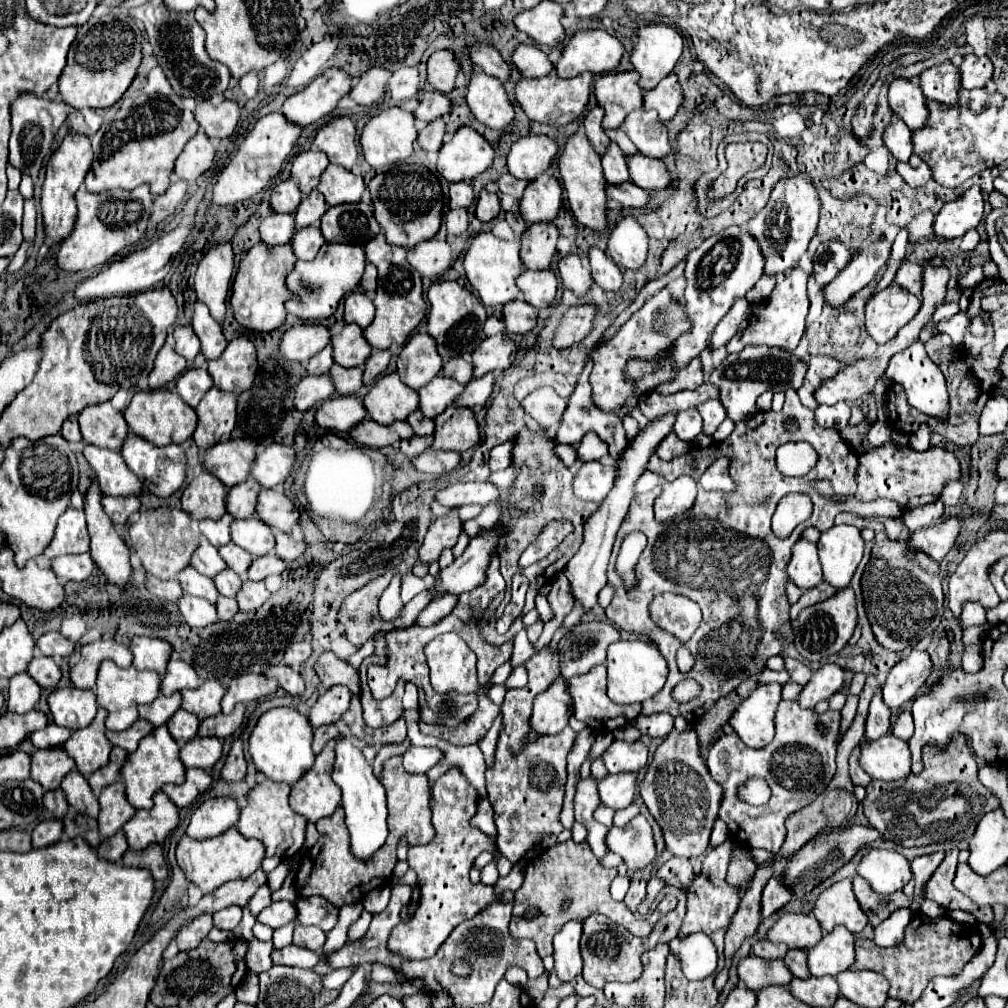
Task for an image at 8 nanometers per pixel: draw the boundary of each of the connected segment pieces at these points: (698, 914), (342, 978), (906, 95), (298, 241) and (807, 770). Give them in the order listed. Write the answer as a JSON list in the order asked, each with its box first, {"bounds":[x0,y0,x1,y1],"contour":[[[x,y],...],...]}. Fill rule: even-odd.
[{"bounds":[684,839,740,973],"contour":[[[728,839],[722,845],[718,845],[712,851],[708,851],[708,855],[706,855],[706,859],[702,863],[702,871],[694,877],[692,885],[686,889],[686,895],[688,895],[688,911],[686,911],[686,917],[684,917],[684,927],[690,925],[690,931],[700,929],[706,935],[710,935],[710,939],[714,941],[714,945],[718,949],[718,955],[720,955],[720,963],[718,963],[716,973],[724,965],[724,957],[722,957],[724,935],[726,935],[726,929],[732,923],[732,917],[734,917],[734,913],[738,909],[738,903],[740,903],[738,891],[732,889],[726,883],[726,869],[728,869],[728,861],[731,860],[733,848],[733,841]]]},{"bounds":[322,967,356,990],"contour":[[[356,967],[339,968],[333,970],[333,973],[323,975],[322,985],[327,989],[340,990],[344,983],[352,976]]]},{"bounds":[888,79,928,129],"contour":[[[894,79],[888,91],[890,107],[912,129],[924,129],[928,119],[928,105],[922,89],[908,79]]]},{"bounds":[292,225,326,261],"contour":[[[316,225],[304,227],[304,229],[296,231],[292,237],[292,247],[294,247],[296,257],[304,259],[304,261],[310,261],[312,257],[316,257],[316,253],[320,251],[320,247],[324,243],[326,243],[324,235],[320,233],[320,227],[316,227]]]},{"bounds":[706,701,840,853],"contour":[[[780,701],[774,723],[776,735],[768,747],[750,749],[736,735],[722,735],[718,741],[712,743],[706,765],[712,779],[720,783],[724,791],[718,817],[728,825],[730,835],[748,847],[762,847],[778,853],[786,837],[786,819],[796,813],[796,809],[812,803],[834,777],[840,713],[828,709],[824,715],[818,717],[814,709],[802,709],[798,701]],[[816,721],[820,721],[824,729],[818,729]],[[748,777],[762,777],[768,781],[772,789],[768,805],[752,807],[738,801],[736,793],[732,793],[732,789],[736,789],[738,783]]]}]

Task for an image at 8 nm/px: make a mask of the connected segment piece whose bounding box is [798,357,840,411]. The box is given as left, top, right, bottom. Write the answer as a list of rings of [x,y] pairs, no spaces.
[[[812,357],[810,363],[808,363],[808,373],[806,373],[804,385],[798,389],[802,405],[814,411],[818,407],[814,393],[820,387],[820,381],[832,379],[838,371],[840,371],[840,363],[836,359],[832,359],[832,357]]]

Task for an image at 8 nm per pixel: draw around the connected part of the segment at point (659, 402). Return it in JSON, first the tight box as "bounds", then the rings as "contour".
{"bounds":[640,383,718,421],"contour":[[[702,383],[694,391],[678,391],[672,395],[662,395],[654,389],[644,393],[644,397],[640,397],[640,411],[650,421],[654,421],[656,417],[664,417],[664,413],[680,413],[684,409],[696,409],[700,403],[716,397],[718,389],[710,383]]]}

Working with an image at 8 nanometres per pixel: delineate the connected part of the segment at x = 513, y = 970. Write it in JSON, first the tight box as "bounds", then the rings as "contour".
{"bounds":[504,967,528,987],"contour":[[[511,967],[507,970],[504,979],[508,982],[524,987],[528,981],[527,973],[520,967]]]}

